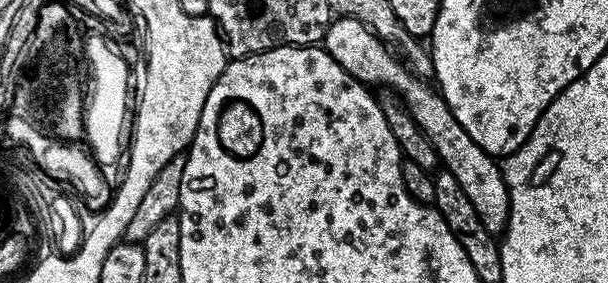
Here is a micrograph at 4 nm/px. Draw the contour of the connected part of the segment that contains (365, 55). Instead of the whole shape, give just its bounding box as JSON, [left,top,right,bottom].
[323,17,509,236]

